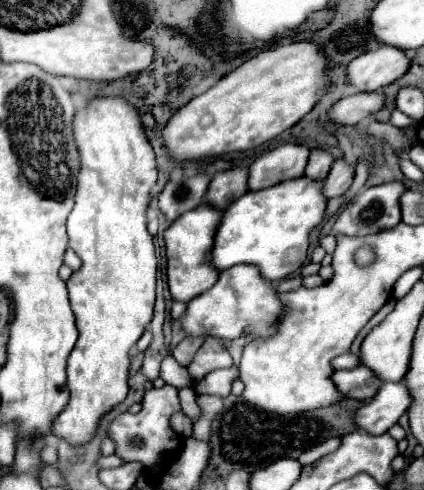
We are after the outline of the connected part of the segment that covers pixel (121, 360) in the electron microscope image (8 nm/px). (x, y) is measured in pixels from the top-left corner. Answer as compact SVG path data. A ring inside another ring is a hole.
M94 98L90 100L82 110L76 112L74 116L74 140L76 140L76 146L80 150L80 160L82 160L82 166L80 166L80 174L78 174L78 188L76 188L76 204L68 216L68 240L70 240L70 248L80 256L82 260L82 266L80 270L72 272L72 276L68 278L66 282L66 288L68 288L68 298L70 298L70 306L72 306L72 312L76 316L76 326L78 326L78 342L70 354L70 362L68 362L68 390L70 390L70 402L68 406L64 408L64 412L56 418L54 426L52 426L52 434L54 436L60 436L64 440L68 440L70 444L86 444L94 432L96 432L96 424L100 420L100 416L110 410L112 406L116 406L118 402L122 402L128 394L128 368L130 368L130 358L128 358L128 352L130 348L138 342L138 338L144 334L146 326L150 324L150 318L152 318L152 308L154 308L154 288L156 288L156 256L154 256L154 244L152 244L152 236L150 232L146 230L146 208L148 208L148 194L150 194L150 188L156 184L156 176L158 176L158 170L156 170L156 156L144 136L144 130L142 130L142 124L140 124L140 116L136 112L134 106L130 106L126 100L122 98Z

